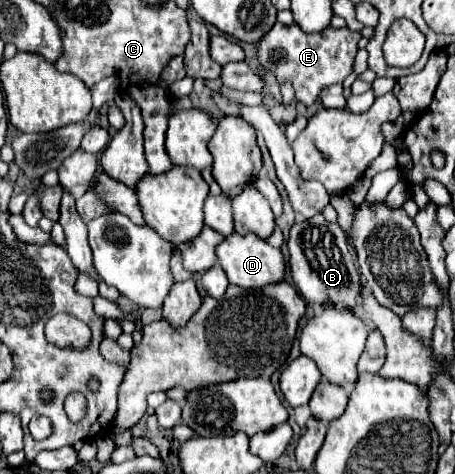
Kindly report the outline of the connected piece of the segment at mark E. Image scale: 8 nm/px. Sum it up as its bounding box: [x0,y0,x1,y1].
[257,21,361,107]

